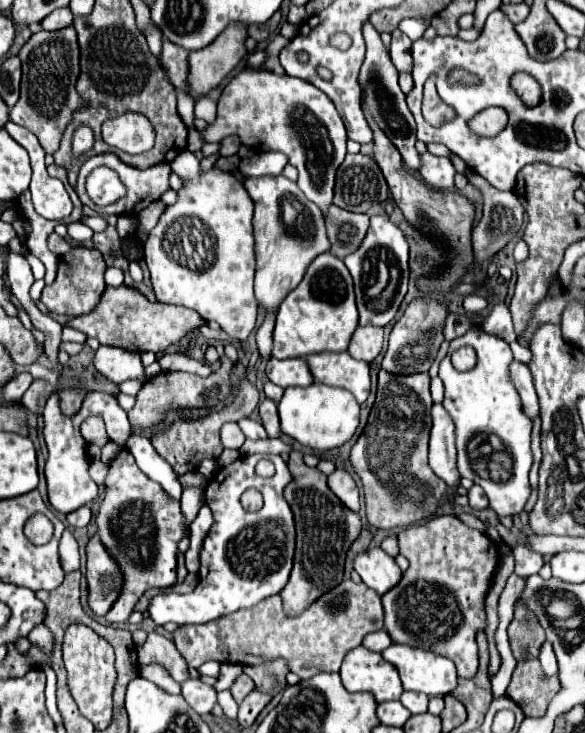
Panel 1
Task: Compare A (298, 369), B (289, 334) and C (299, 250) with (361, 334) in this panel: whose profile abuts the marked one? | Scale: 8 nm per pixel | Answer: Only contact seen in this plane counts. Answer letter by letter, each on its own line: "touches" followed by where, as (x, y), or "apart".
A: apart
B: touches (350, 338)
C: apart

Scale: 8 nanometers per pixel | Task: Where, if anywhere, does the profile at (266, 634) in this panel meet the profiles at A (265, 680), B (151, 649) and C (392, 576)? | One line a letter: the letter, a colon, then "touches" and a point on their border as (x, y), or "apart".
A: touches (268, 661)
B: touches (180, 654)
C: touches (371, 589)

